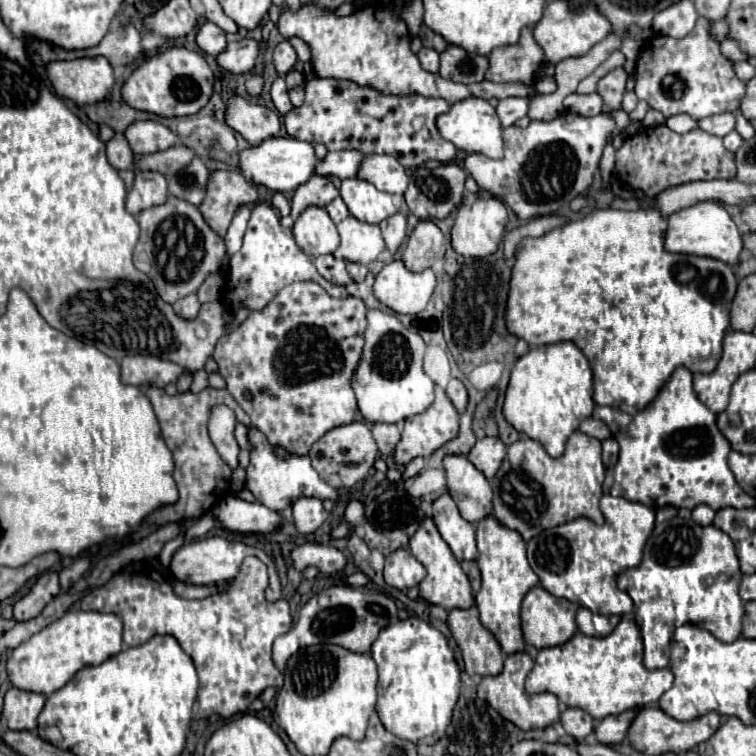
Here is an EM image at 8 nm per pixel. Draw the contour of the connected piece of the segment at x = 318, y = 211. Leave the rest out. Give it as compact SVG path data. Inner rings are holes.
M323 207L305 209L293 225L293 237L297 247L309 257L331 255L339 247L337 227Z

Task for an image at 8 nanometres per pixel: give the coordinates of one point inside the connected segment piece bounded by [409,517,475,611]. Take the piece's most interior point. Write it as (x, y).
(446, 585)

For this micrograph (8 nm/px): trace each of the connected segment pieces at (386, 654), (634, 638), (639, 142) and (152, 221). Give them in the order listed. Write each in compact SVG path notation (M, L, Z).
M413 615L385 627L371 645L379 669L377 715L387 731L407 741L437 741L443 737L459 699L459 665L447 639L429 621Z
M623 619L607 637L587 637L575 633L567 643L547 647L537 653L535 667L527 677L525 689L535 693L553 693L567 707L579 707L593 719L619 715L637 705L649 705L671 689L673 673L669 669L649 671L643 665L643 641L637 623Z
M665 125L643 127L635 137L627 137L617 149L617 173L629 181L633 187L641 189L647 197L653 197L665 187L699 181L699 179L733 179L735 177L735 157L723 147L723 139L701 129L693 129L685 135L671 131Z
M167 197L163 205L149 207L137 215L141 237L133 251L133 263L143 271L159 291L159 297L173 303L189 293L195 293L205 277L219 271L225 255L225 241L205 225L199 209L183 199Z

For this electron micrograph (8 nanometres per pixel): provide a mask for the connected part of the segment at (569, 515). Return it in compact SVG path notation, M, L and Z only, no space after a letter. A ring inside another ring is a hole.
M575 431L559 459L549 457L541 443L533 439L519 439L509 445L507 459L491 479L493 515L499 519L499 523L503 523L503 527L519 531L525 543L541 531L573 521L577 517L587 517L597 525L603 525L603 515L599 511L603 479L605 467L601 461L599 439Z

